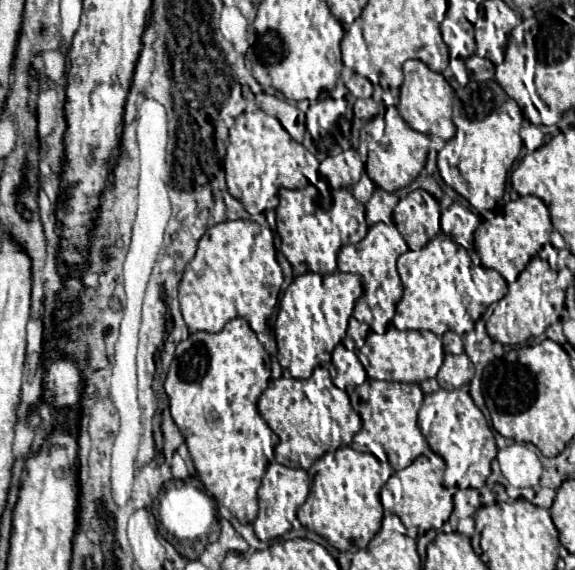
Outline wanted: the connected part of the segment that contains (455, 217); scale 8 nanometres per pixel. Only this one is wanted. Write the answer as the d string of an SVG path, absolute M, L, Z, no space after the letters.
M452 204L448 210L441 213L441 232L450 240L464 246L470 254L472 263L480 265L481 260L474 249L474 230L480 224L480 218L462 204Z

